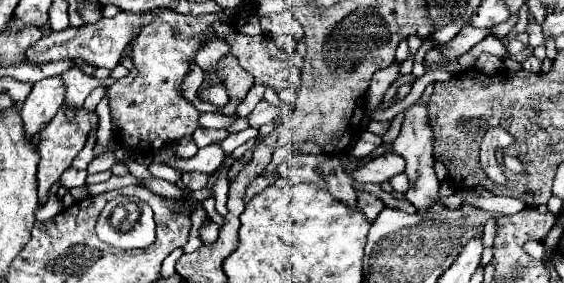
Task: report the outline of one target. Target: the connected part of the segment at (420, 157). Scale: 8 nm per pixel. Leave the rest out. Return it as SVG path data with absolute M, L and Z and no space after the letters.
M415 103L405 111L401 133L393 141L393 149L395 149L395 153L401 153L403 159L407 161L405 175L409 177L409 191L405 193L405 199L411 205L415 205L417 209L427 209L429 203L439 197L437 191L439 191L439 185L441 185L435 171L433 171L433 163L435 163L435 157L433 157L433 127L429 123L427 105Z

